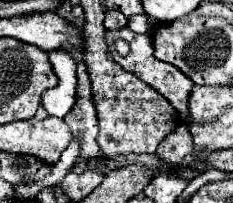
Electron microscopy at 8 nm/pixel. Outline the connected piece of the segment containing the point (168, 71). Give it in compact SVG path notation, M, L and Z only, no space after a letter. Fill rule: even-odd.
M128 27L118 29L118 31L106 31L106 43L108 43L108 49L110 49L110 57L112 57L118 65L122 65L124 71L134 73L138 79L142 79L144 83L148 83L150 87L154 87L160 95L164 95L164 97L170 101L170 105L180 113L180 117L186 117L186 113L188 113L186 103L188 103L188 95L190 95L190 89L192 89L194 83L192 83L180 69L176 69L174 65L164 63L164 61L158 61L158 59L154 57L152 39L150 39L148 33L146 33L146 35L138 35L138 33L134 33L132 29L128 29ZM116 39L124 39L124 41L130 45L130 55L122 57L122 55L116 51L116 45L114 45Z

